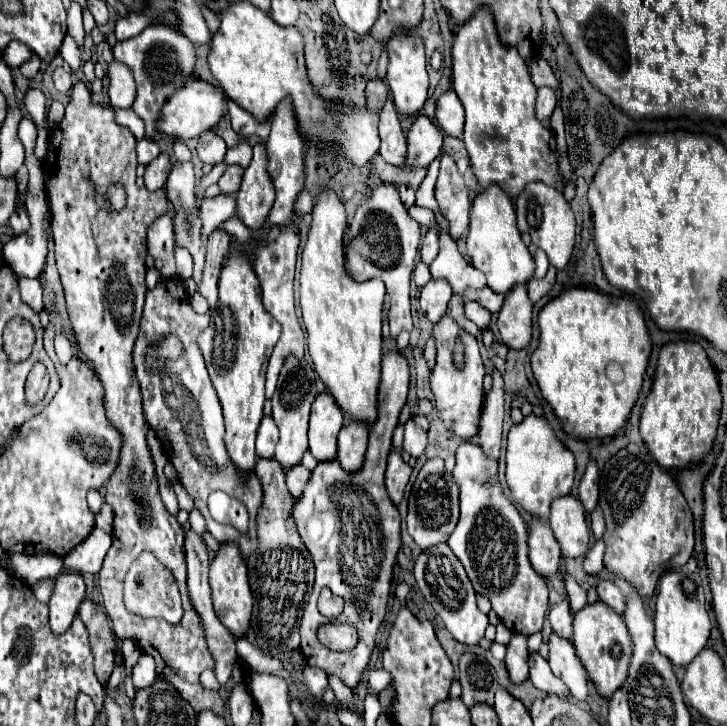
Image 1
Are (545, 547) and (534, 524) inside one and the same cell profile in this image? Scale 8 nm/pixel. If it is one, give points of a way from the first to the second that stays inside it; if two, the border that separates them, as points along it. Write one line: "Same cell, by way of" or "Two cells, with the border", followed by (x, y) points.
Same cell, by way of (546, 541)

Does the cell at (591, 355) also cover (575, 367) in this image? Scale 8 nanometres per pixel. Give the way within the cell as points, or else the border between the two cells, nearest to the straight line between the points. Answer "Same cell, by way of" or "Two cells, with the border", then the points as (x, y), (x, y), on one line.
Same cell, by way of (586, 367)

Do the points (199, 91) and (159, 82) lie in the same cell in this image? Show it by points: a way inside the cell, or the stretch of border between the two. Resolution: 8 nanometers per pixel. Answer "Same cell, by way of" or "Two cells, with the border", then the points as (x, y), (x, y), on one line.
Two cells, with the border (163, 137), (157, 131), (157, 121), (163, 105), (165, 105), (166, 100), (171, 95), (174, 95), (186, 83), (189, 77), (194, 76)

